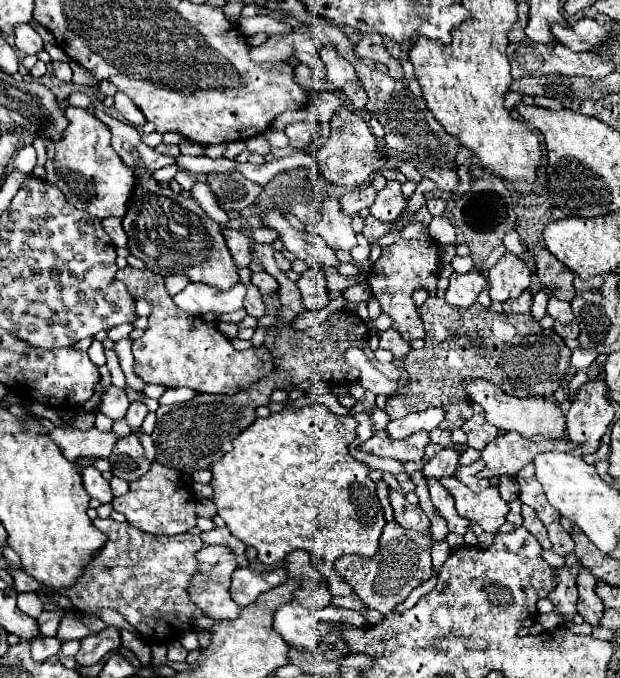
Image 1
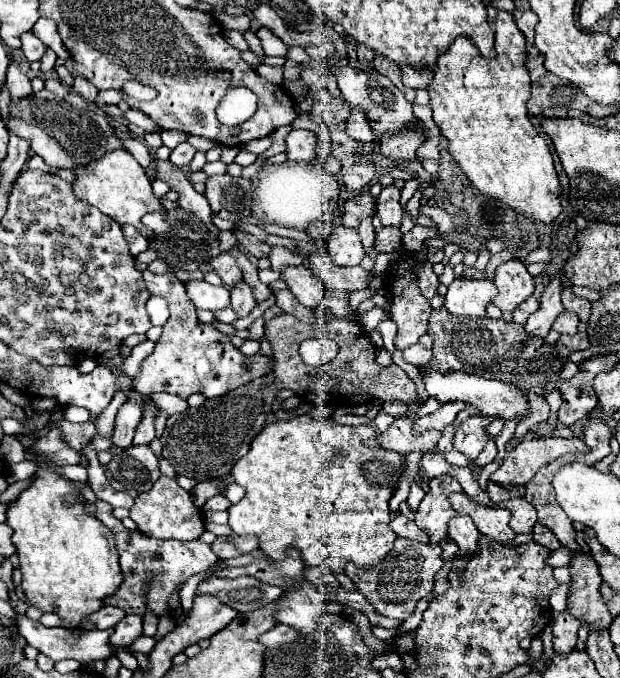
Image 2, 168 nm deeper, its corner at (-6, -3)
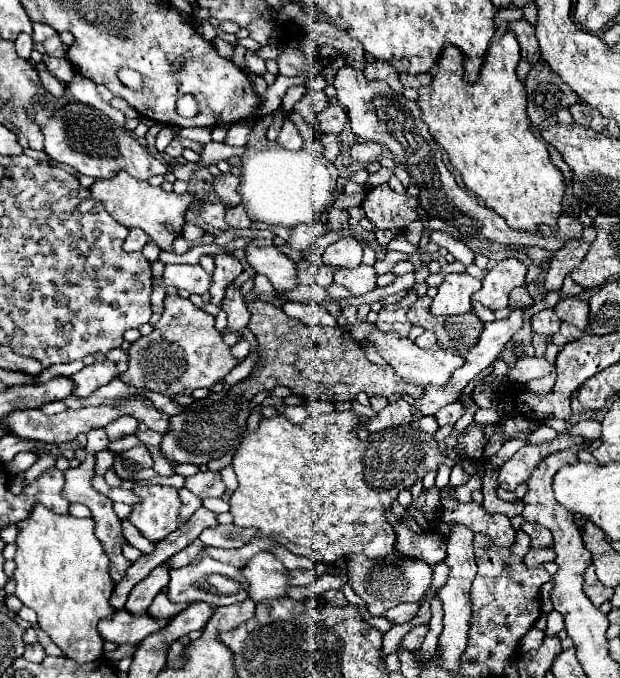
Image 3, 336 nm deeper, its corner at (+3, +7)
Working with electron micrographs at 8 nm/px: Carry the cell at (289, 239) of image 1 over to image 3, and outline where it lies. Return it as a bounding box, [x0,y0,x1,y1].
[334,266,376,296]

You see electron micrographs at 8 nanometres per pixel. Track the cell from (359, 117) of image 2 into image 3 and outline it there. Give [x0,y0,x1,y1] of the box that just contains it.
[316,104,348,134]

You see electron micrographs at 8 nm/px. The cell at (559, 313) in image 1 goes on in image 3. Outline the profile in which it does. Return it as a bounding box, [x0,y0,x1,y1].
[532,310,560,336]

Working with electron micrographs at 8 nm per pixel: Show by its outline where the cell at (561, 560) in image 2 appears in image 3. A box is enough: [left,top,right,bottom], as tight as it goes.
[524,548,554,568]

